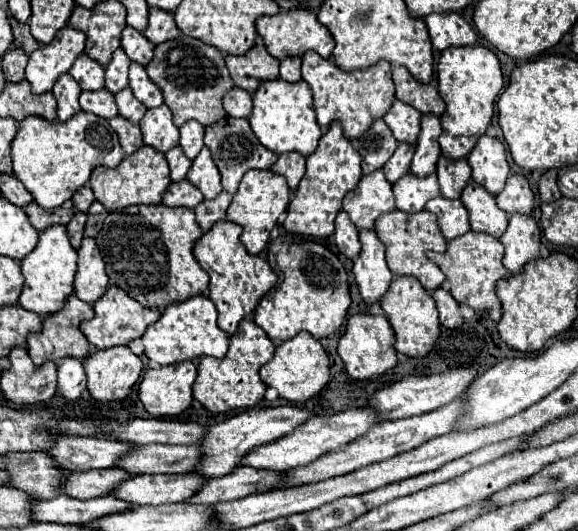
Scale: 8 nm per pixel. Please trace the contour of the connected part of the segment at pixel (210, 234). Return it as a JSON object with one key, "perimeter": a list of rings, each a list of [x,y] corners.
{"perimeter":[[[218,221],[194,243],[194,257],[200,263],[200,267],[210,275],[208,297],[218,309],[218,325],[228,335],[236,331],[238,323],[244,317],[252,315],[260,297],[264,297],[266,291],[270,291],[272,285],[276,285],[276,275],[270,269],[268,261],[256,255],[248,255],[248,251],[240,243],[240,233],[242,229],[236,223]]]}

